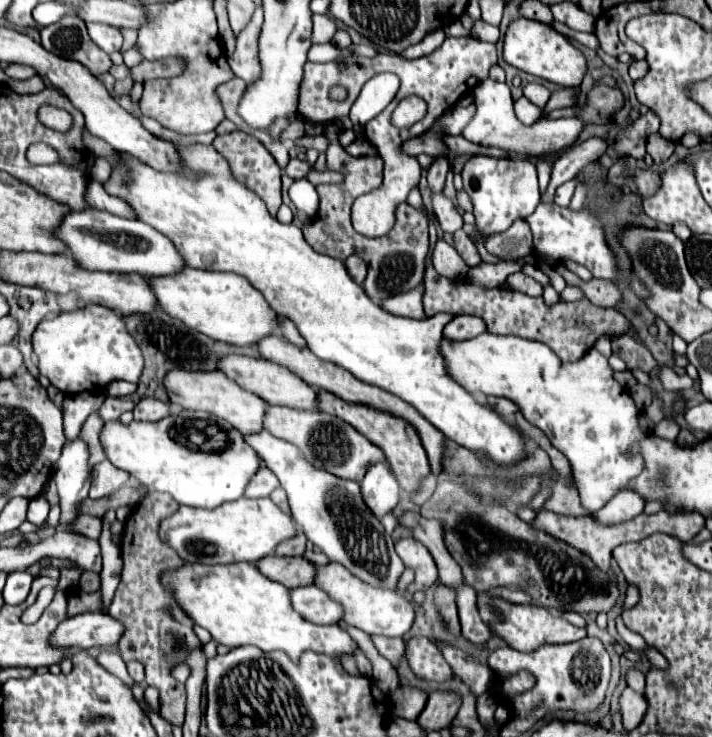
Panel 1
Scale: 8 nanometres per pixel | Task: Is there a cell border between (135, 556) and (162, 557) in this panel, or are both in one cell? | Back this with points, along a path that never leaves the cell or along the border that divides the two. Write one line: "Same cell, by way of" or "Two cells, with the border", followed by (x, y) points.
Same cell, by way of (148, 562)

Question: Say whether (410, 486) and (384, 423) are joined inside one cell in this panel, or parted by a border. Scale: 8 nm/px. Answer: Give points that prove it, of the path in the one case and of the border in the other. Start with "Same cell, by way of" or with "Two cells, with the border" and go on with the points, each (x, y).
Same cell, by way of (411, 477)

